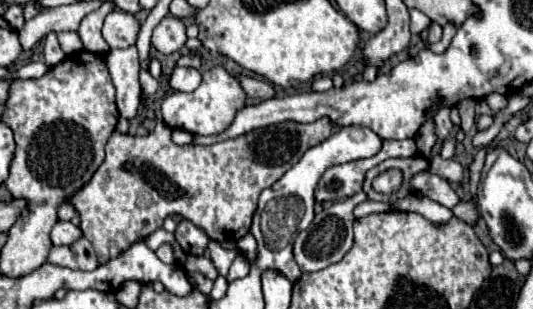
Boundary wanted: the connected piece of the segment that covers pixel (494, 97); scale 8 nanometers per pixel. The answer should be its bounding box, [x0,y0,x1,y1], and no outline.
[484,93,508,113]

